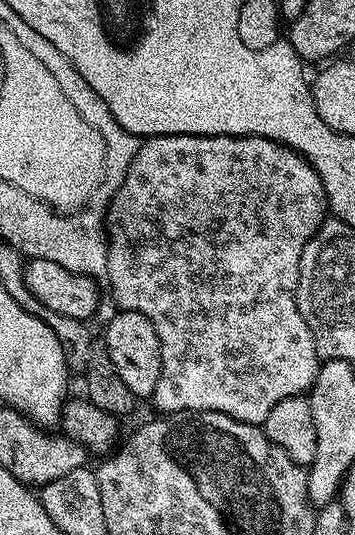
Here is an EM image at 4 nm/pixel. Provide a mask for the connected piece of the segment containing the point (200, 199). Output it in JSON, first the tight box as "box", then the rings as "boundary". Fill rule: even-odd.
{"box":[105,135,327,425],"boundary":[[[154,135],[146,138],[142,142],[140,149],[135,153],[135,157],[125,174],[125,180],[122,181],[120,194],[112,207],[113,209],[106,214],[105,219],[107,242],[109,244],[107,249],[107,284],[109,283],[110,289],[113,290],[113,299],[118,303],[116,306],[120,310],[143,313],[143,317],[147,317],[147,321],[151,321],[151,325],[155,325],[155,333],[159,337],[159,345],[161,346],[161,372],[159,373],[159,381],[155,385],[151,399],[152,402],[157,402],[158,412],[218,411],[224,415],[235,417],[244,423],[261,425],[264,424],[267,413],[271,413],[271,409],[275,409],[275,405],[279,401],[283,401],[287,397],[305,395],[308,392],[319,370],[319,356],[315,349],[315,341],[311,337],[311,329],[307,329],[307,321],[303,321],[303,317],[297,311],[297,282],[299,281],[303,249],[314,238],[313,234],[320,229],[321,222],[324,221],[325,215],[327,216],[327,204],[325,202],[325,190],[321,184],[320,177],[318,177],[315,169],[302,155],[298,155],[296,151],[293,151],[290,147],[283,146],[281,143],[276,143],[263,137],[255,137],[254,135]]]}

